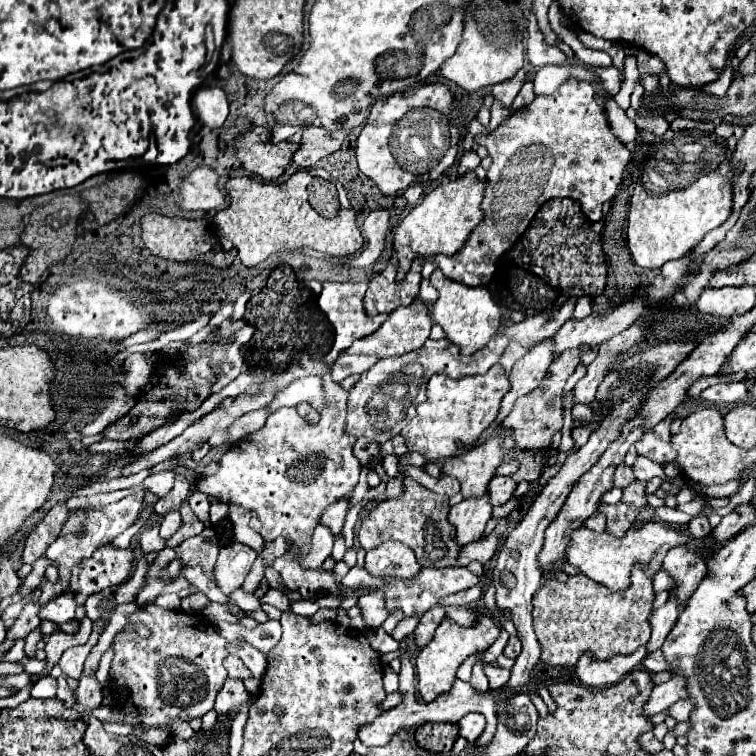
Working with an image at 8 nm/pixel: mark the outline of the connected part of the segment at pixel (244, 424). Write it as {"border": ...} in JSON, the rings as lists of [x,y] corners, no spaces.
{"border":[[[258,409],[258,411],[250,411],[250,413],[242,415],[240,419],[236,419],[236,421],[230,425],[230,429],[228,429],[230,437],[224,439],[224,443],[236,443],[240,437],[246,437],[246,435],[258,431],[258,429],[264,425],[264,421],[266,421],[268,415],[270,415],[270,413],[268,413],[266,409]]]}

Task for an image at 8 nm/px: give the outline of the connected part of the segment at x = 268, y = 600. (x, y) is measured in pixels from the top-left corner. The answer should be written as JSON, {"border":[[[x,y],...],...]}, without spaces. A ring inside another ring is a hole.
{"border":[[[269,589],[268,593],[260,601],[262,604],[275,606],[283,612],[288,611],[292,603],[284,592],[277,589]]]}

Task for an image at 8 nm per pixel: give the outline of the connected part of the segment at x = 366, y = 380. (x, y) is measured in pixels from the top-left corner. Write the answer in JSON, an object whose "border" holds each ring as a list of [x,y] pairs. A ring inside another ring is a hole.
{"border":[[[496,333],[490,339],[490,345],[476,351],[470,357],[460,355],[458,347],[448,339],[428,339],[426,345],[420,349],[406,353],[402,357],[388,357],[380,359],[370,371],[366,371],[356,387],[350,391],[348,399],[348,425],[346,433],[354,437],[368,437],[372,441],[388,441],[398,435],[406,423],[416,415],[416,405],[426,399],[426,383],[434,373],[446,373],[450,377],[462,379],[468,375],[482,375],[486,369],[498,363],[500,355],[504,353],[508,339]]]}

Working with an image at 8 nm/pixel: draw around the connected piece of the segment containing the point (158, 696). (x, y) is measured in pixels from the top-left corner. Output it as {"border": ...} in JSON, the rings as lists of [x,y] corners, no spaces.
{"border":[[[146,605],[140,607],[136,613],[132,613],[128,617],[130,623],[142,623],[148,625],[150,629],[150,637],[140,637],[138,633],[126,629],[120,631],[114,637],[112,649],[114,649],[114,659],[110,665],[110,679],[114,681],[116,689],[118,689],[118,703],[116,707],[120,707],[126,715],[124,721],[126,725],[134,727],[134,735],[150,745],[156,747],[164,747],[170,739],[170,719],[194,719],[194,717],[202,717],[204,713],[208,713],[214,707],[214,699],[216,693],[222,689],[228,673],[224,669],[224,659],[226,659],[226,641],[222,635],[218,635],[218,631],[204,621],[204,625],[208,629],[202,631],[202,621],[200,615],[190,615],[190,613],[182,613],[182,611],[166,611],[158,605]]]}

